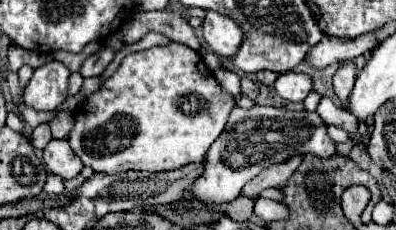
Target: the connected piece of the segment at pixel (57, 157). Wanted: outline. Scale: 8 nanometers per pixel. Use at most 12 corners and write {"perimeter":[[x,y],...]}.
{"perimeter":[[51,139],[43,161],[63,179],[75,177],[83,167],[65,139]]}

